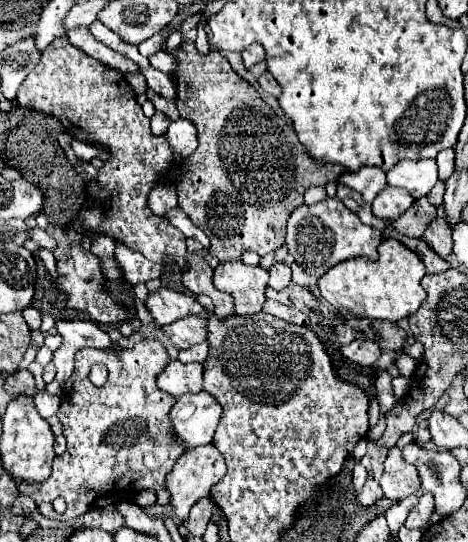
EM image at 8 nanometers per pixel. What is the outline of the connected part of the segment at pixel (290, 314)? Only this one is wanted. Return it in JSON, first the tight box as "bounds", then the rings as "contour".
{"bounds":[263,298,307,326],"contour":[[[271,298],[265,300],[263,312],[271,314],[271,316],[277,316],[277,318],[281,318],[281,320],[285,320],[285,322],[291,322],[291,324],[299,324],[299,326],[305,324],[305,326],[307,326],[307,316],[305,316],[305,314],[301,314],[299,310],[289,308],[289,306],[285,306],[285,304],[279,304],[279,302],[271,300]]]}

